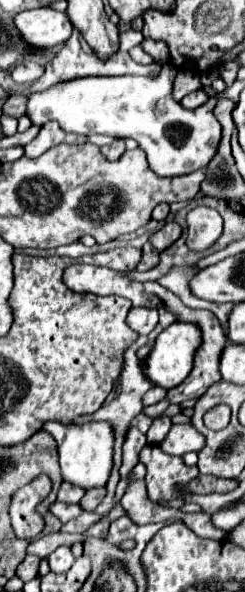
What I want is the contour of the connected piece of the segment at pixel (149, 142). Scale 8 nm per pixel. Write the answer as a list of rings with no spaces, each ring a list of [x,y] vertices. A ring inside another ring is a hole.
[[[163,64],[159,76],[117,76],[117,78],[77,78],[75,82],[61,82],[59,86],[45,90],[43,94],[31,94],[27,102],[27,116],[33,124],[43,126],[49,120],[55,120],[63,126],[65,132],[75,134],[105,134],[111,138],[133,138],[139,148],[147,154],[149,166],[157,176],[185,176],[199,168],[205,168],[213,156],[217,154],[221,140],[221,124],[213,116],[213,108],[219,96],[211,96],[197,110],[183,108],[177,100],[173,100],[173,78],[175,66]]]

